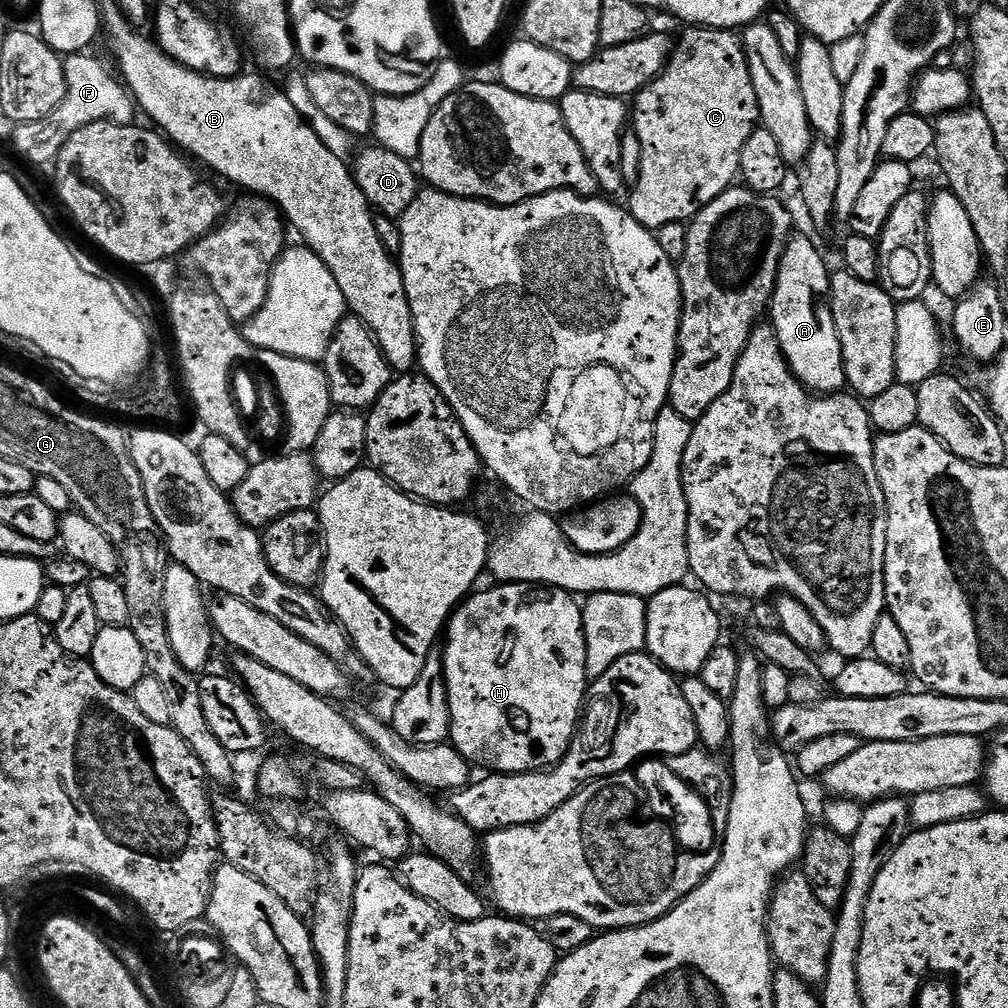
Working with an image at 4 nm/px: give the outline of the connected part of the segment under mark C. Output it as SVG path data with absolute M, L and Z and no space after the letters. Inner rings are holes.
M685 27L675 41L668 65L661 70L658 78L654 78L642 91L636 93L634 103L636 103L636 108L634 104L630 112L630 124L636 130L638 141L641 143L641 170L634 191L631 193L633 196L626 201L626 207L642 227L653 230L667 224L684 224L691 221L692 217L697 216L705 206L714 202L714 198L718 198L727 188L733 187L737 183L740 174L742 146L746 146L746 138L750 138L750 134L754 134L754 130L760 124L758 94L754 94L754 86L744 53L743 39L735 31L726 28Z

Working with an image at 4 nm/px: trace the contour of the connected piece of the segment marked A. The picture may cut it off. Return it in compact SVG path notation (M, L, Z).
M800 234L788 241L778 270L776 289L770 305L770 323L782 346L792 373L805 388L816 394L836 394L845 387L842 346L834 326L834 314L826 299L830 268L824 265L820 252Z

